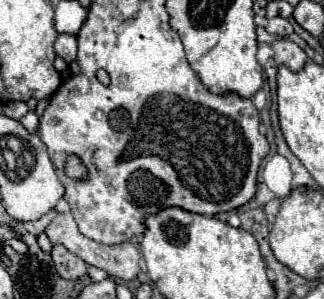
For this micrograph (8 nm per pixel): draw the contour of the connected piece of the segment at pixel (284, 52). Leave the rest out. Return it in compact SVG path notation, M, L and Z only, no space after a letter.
M276 39L272 43L274 49L274 59L278 65L286 65L292 71L300 71L308 59L308 55L292 41L288 39Z

